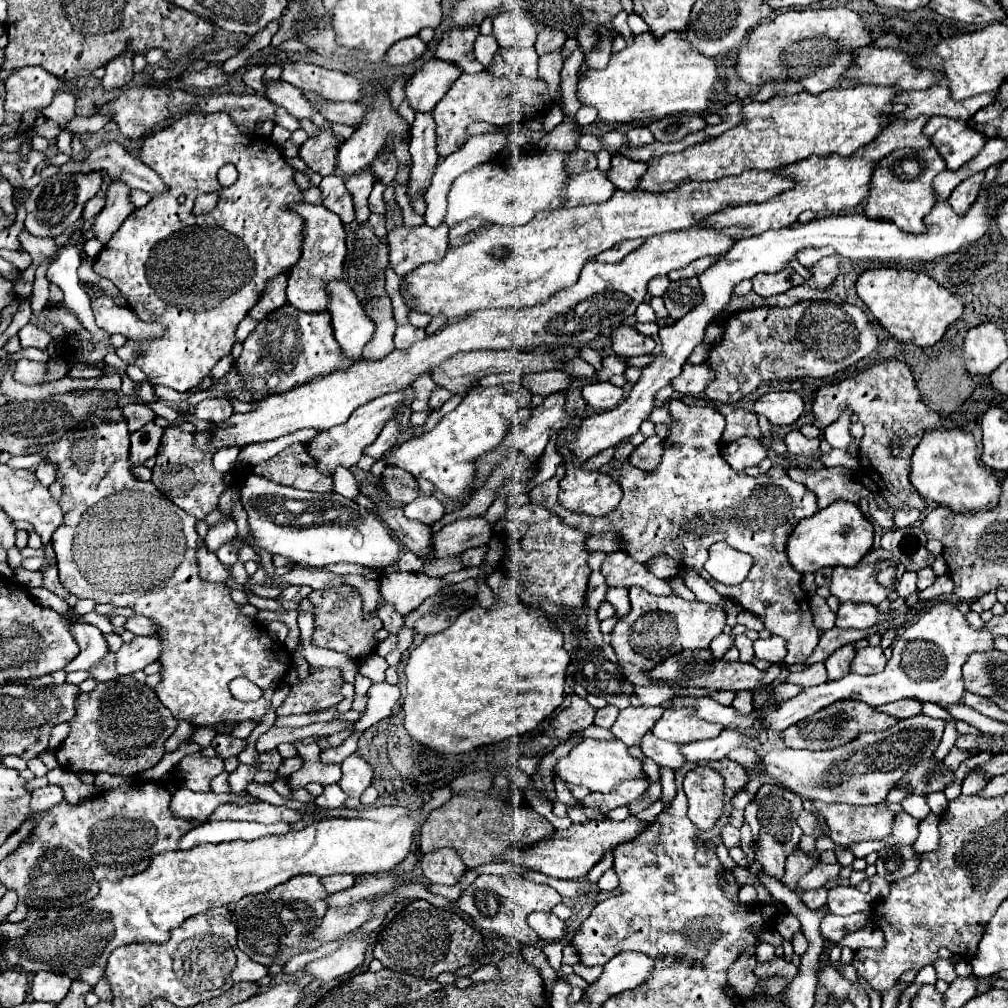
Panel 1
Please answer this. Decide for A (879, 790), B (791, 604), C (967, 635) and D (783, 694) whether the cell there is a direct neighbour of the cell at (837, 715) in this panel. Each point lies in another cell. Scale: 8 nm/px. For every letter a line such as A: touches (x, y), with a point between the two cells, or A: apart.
A: touches (845, 743)
B: apart
C: touches (828, 706)
D: apart

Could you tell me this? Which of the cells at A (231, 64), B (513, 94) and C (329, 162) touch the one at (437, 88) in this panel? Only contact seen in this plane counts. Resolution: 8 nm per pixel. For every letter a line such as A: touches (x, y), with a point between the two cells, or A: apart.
A: apart
B: touches (446, 92)
C: apart

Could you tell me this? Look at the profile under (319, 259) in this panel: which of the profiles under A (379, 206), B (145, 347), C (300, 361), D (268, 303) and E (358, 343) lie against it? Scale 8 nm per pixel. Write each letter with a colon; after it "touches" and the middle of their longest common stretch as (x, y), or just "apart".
A: apart
B: touches (303, 234)
C: touches (303, 310)
D: touches (284, 289)
E: touches (330, 291)

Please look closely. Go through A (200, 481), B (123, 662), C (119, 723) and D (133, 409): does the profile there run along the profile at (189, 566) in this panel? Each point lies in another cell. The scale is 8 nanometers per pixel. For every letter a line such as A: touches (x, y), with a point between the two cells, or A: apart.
A: touches (171, 500)
B: touches (162, 647)
C: touches (164, 704)
D: touches (124, 419)

